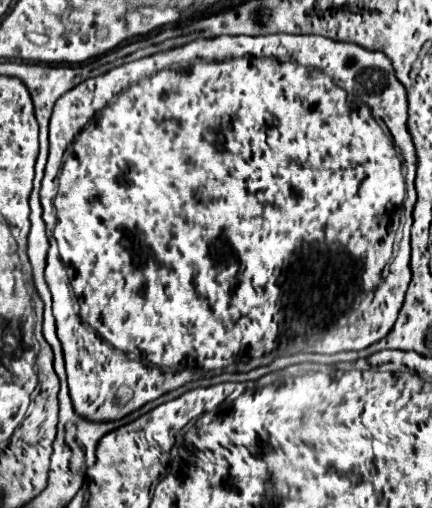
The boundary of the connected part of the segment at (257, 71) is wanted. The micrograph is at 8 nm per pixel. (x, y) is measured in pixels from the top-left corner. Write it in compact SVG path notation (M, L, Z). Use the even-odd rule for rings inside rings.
M274 34L274 36L258 36L258 38L218 36L218 38L206 38L206 42L192 40L184 46L170 48L170 50L152 54L148 58L112 68L100 76L84 80L82 84L78 84L70 92L66 92L56 102L56 108L50 118L50 156L52 158L50 158L46 170L58 172L54 238L58 242L60 258L68 268L68 280L72 280L72 290L76 294L82 320L88 322L100 336L104 336L104 338L100 338L82 320L74 322L72 318L68 320L68 316L66 316L66 320L56 322L56 334L64 348L68 386L70 386L74 410L90 422L114 422L114 420L126 418L128 414L132 414L134 410L142 408L144 404L160 398L162 394L176 390L176 388L184 386L186 382L196 380L198 376L194 376L194 374L202 372L202 368L204 370L220 370L230 364L240 364L240 362L246 364L252 360L260 360L260 362L254 362L256 366L250 366L250 368L246 366L246 372L248 372L252 368L258 368L258 364L260 366L270 364L274 358L286 356L286 354L298 354L298 352L336 354L351 350L359 351L386 338L398 318L398 312L404 304L408 284L412 280L408 232L404 234L404 238L400 242L400 252L398 252L396 260L392 260L392 276L388 276L388 280L384 280L384 284L380 284L380 292L376 292L376 300L370 302L372 308L368 308L368 312L364 312L360 306L362 306L364 296L370 292L370 286L364 284L366 254L370 254L374 250L382 250L382 244L386 244L392 230L396 230L394 214L402 206L402 202L404 202L404 212L400 212L400 218L408 216L406 222L412 220L410 216L412 216L414 202L416 202L416 188L414 188L416 148L414 148L414 142L412 142L406 122L408 122L406 88L396 78L396 72L392 68L392 62L388 60L388 56L384 56L382 52L366 50L354 42L336 42L336 40L330 40L324 36L302 36L302 34ZM358 240L370 242L366 246L366 250L362 250L362 248L358 250L358 246L356 246L356 250L352 248L352 244L354 242L358 244ZM350 304L354 308L354 320L348 324ZM126 352L138 354L142 360L132 360Z

